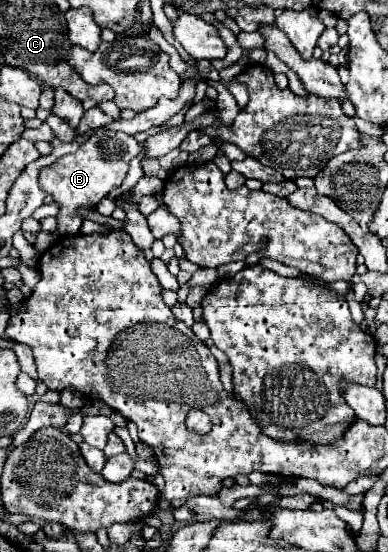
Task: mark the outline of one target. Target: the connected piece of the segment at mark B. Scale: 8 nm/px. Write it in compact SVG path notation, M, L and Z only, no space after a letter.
M98 128L86 142L80 144L78 152L62 156L58 162L42 168L40 186L44 192L54 196L54 202L60 206L58 218L58 232L60 236L74 236L80 230L82 218L78 216L78 206L94 208L114 186L120 186L128 174L128 164L132 158L140 154L142 146L136 142L134 136L112 132L106 128Z

